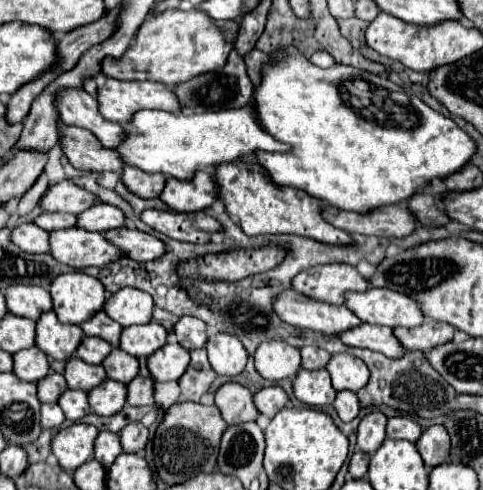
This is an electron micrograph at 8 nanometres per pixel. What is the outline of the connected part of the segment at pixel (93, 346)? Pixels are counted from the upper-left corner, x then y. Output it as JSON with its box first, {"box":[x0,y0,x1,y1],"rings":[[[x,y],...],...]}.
{"box":[76,337,112,365],"rings":[[[84,337],[76,355],[90,365],[100,365],[110,351],[112,351],[112,345],[108,341],[102,341],[100,337]]]}

